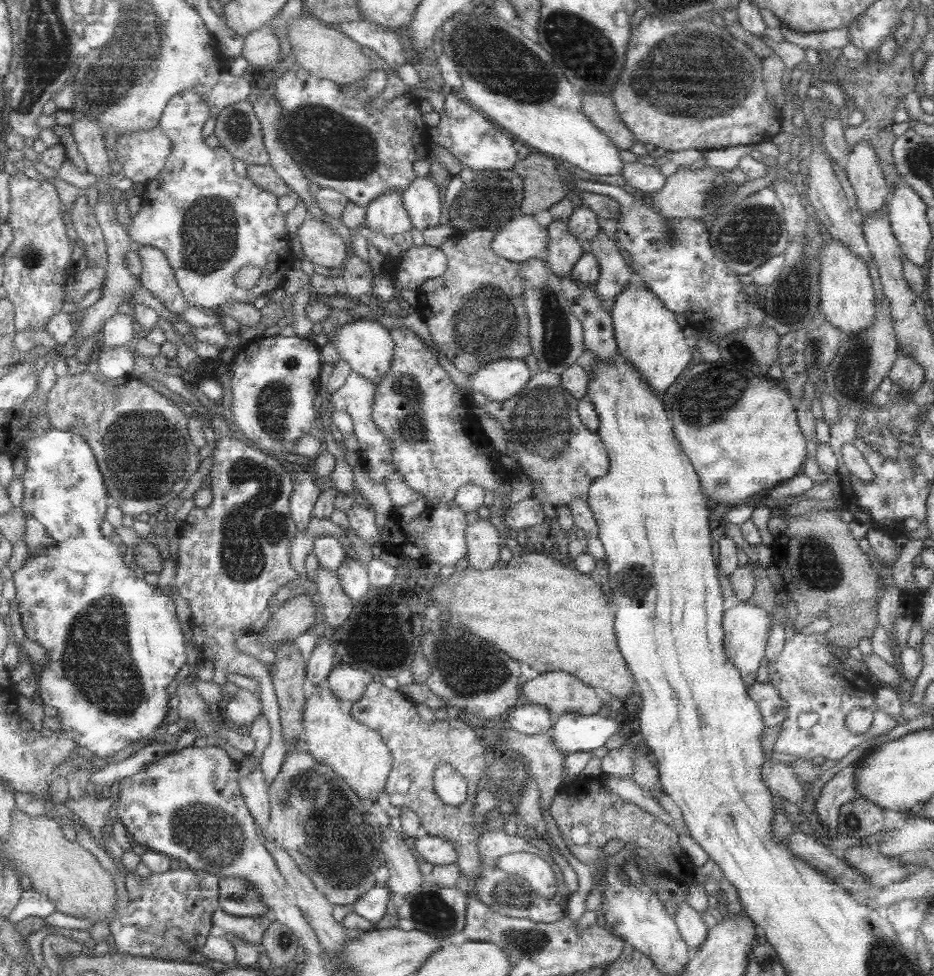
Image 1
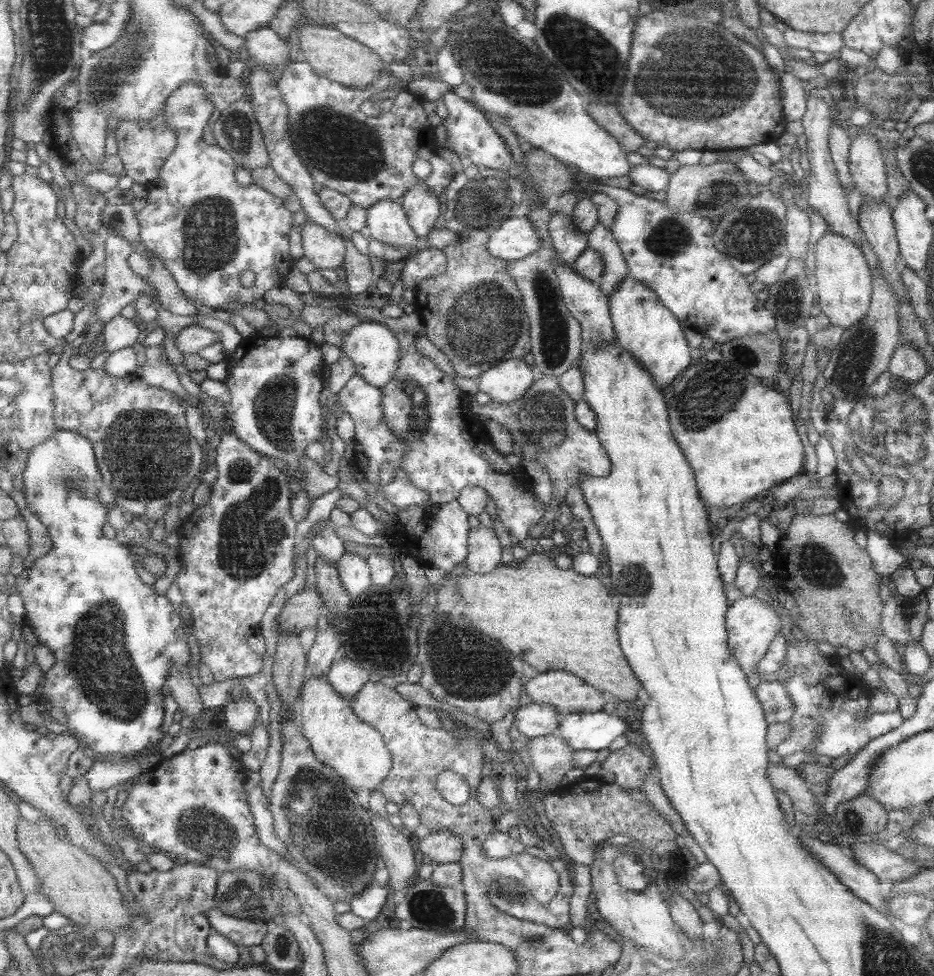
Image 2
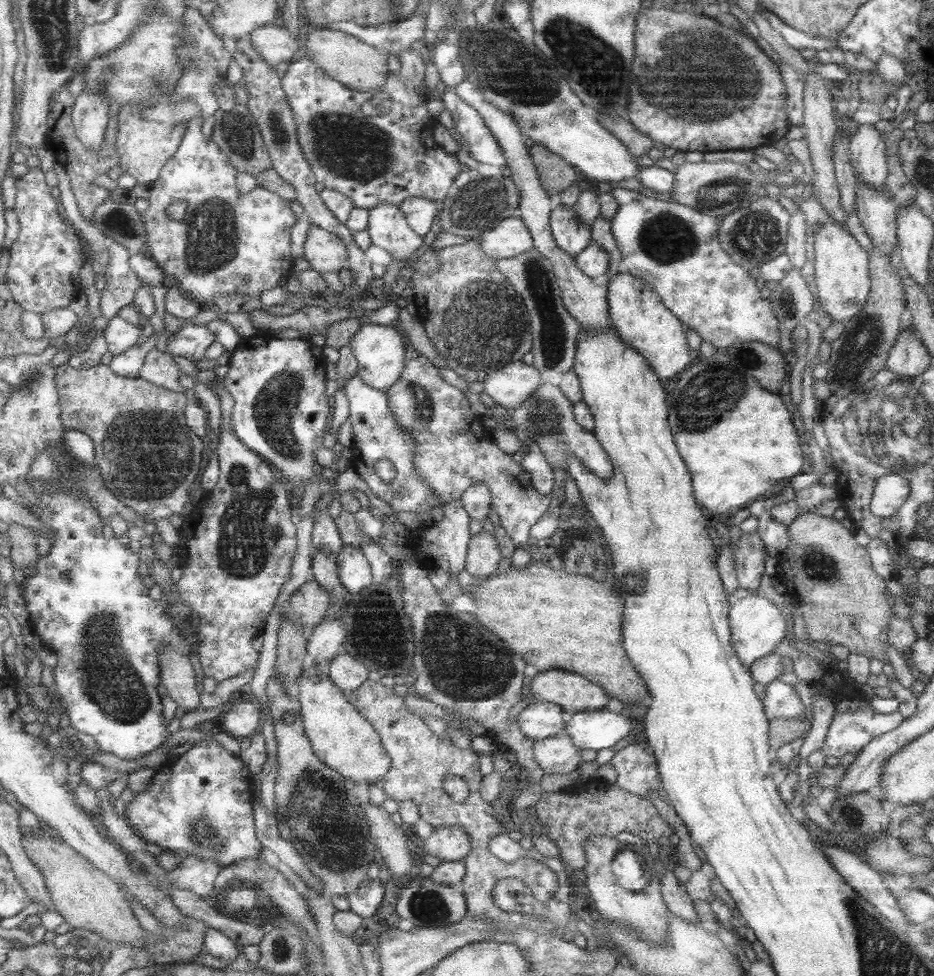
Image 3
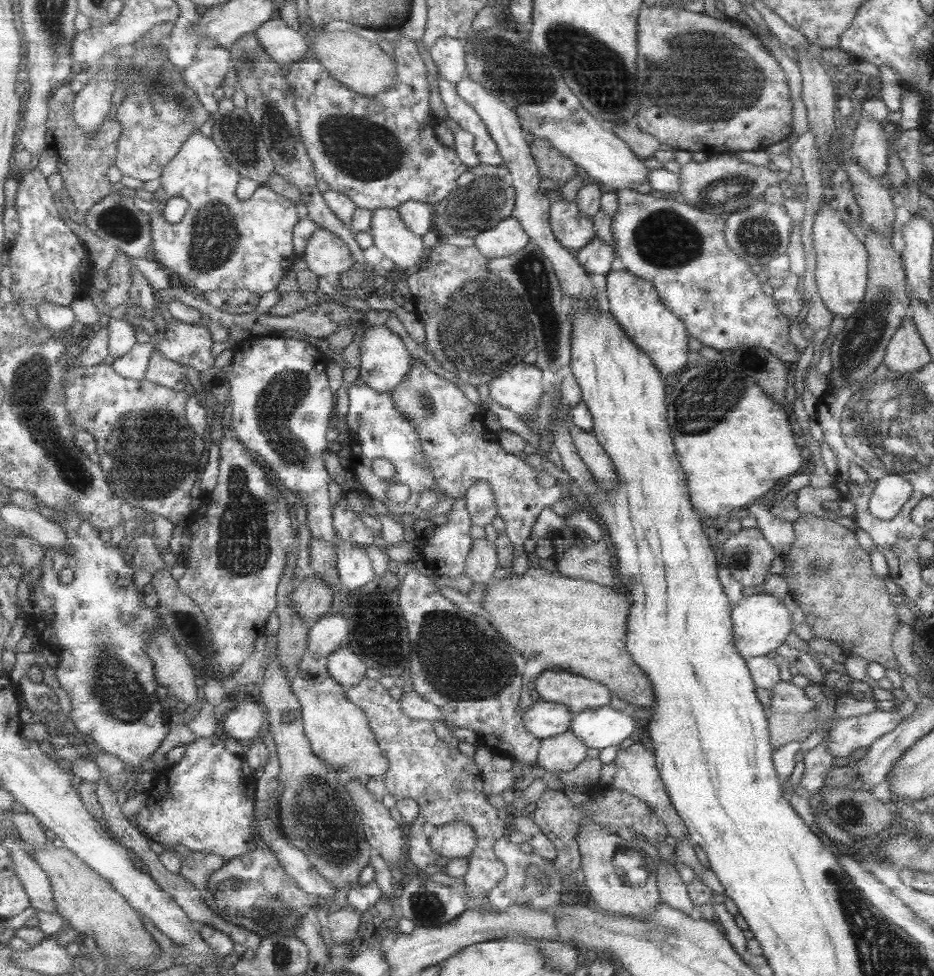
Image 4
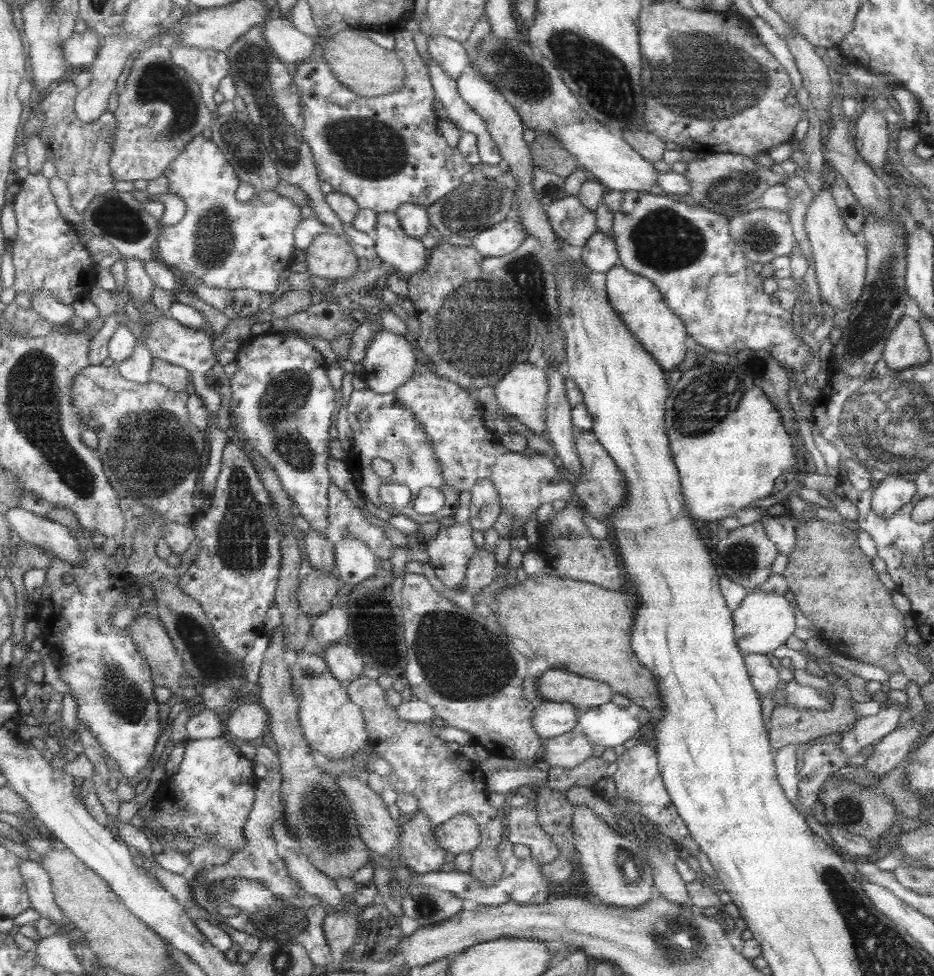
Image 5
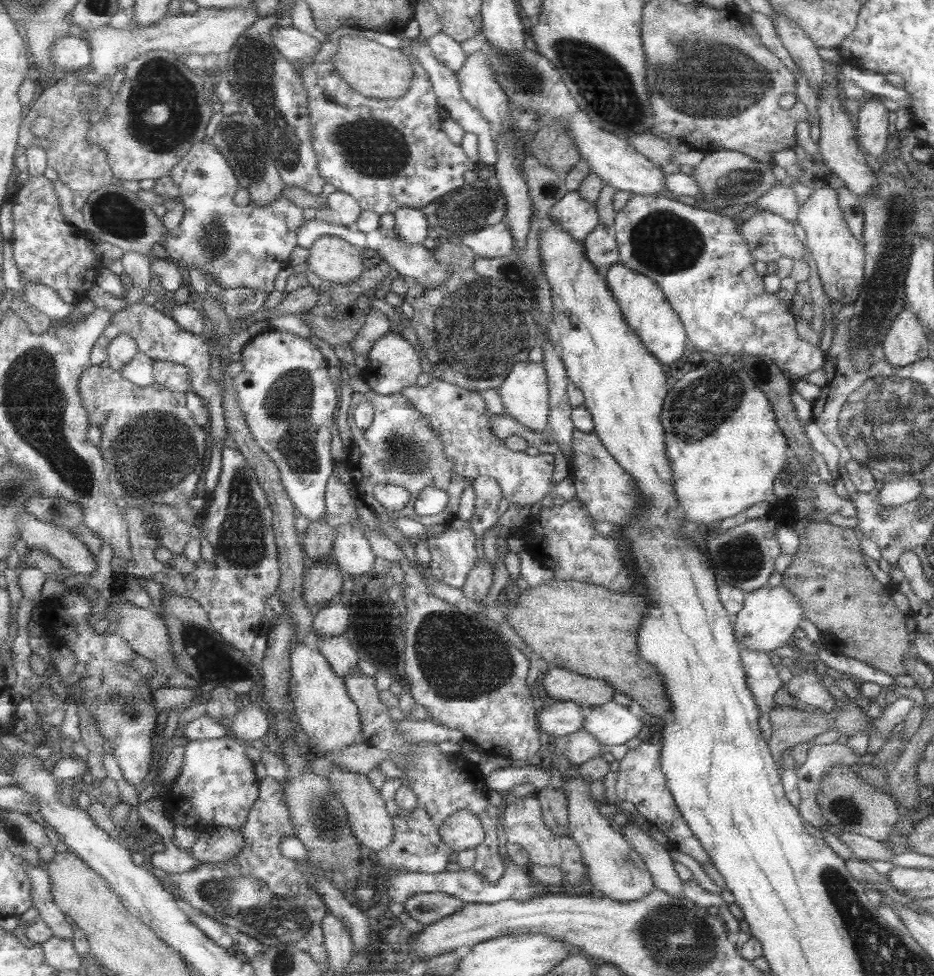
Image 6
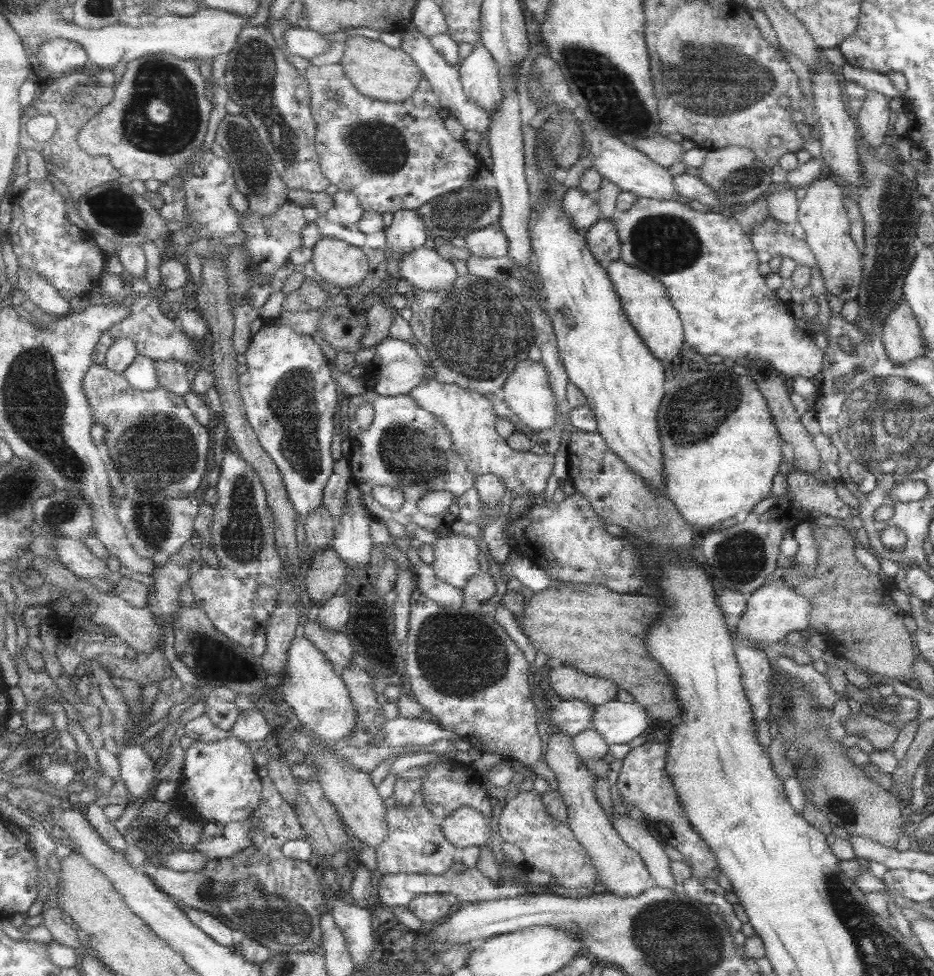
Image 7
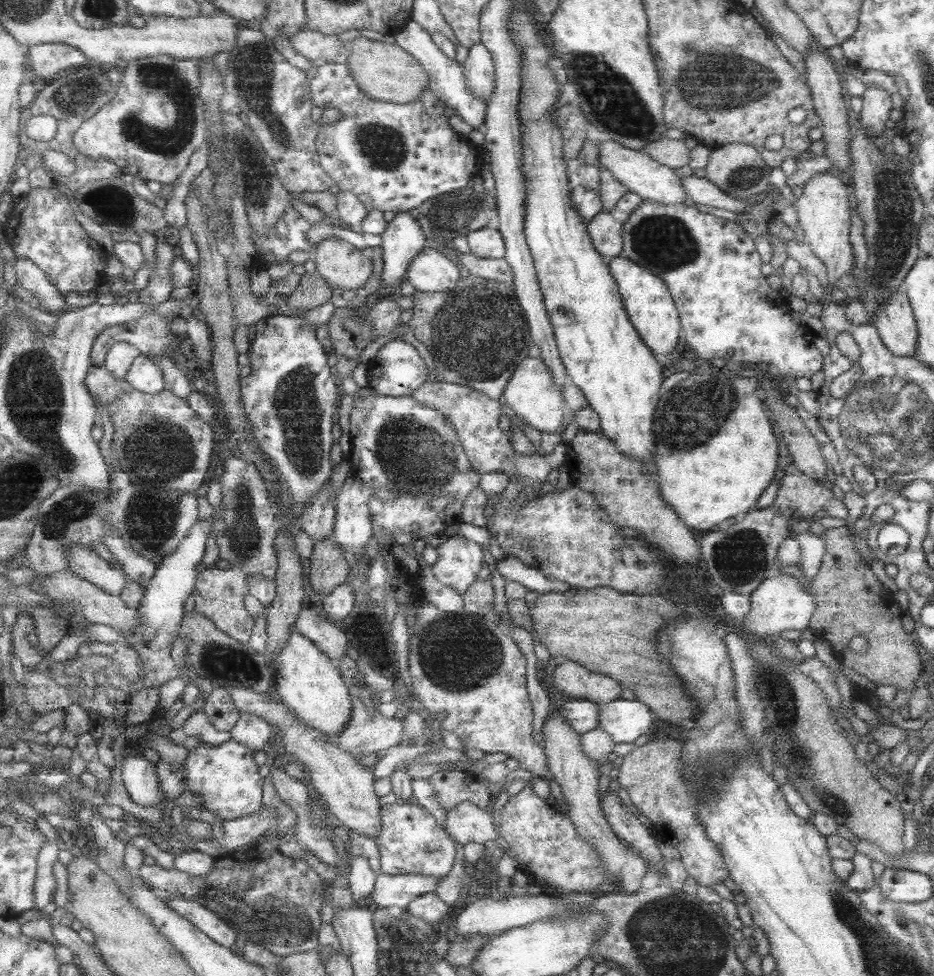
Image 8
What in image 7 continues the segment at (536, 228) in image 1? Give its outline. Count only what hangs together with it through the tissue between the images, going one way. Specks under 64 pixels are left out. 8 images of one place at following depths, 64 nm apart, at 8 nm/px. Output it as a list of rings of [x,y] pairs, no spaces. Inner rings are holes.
[[[497,223],[471,231],[464,240],[473,256],[499,258],[507,252],[507,239]]]

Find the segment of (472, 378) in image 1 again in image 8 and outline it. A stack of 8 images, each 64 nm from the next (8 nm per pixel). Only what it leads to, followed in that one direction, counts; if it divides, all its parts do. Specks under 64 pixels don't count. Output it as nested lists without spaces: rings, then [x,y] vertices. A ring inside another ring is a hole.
[[[539,357],[524,358],[515,368],[512,376],[508,378],[507,386],[501,393],[503,402],[522,423],[535,428],[545,434],[561,434],[561,424],[565,412],[561,387],[552,381],[552,374]]]

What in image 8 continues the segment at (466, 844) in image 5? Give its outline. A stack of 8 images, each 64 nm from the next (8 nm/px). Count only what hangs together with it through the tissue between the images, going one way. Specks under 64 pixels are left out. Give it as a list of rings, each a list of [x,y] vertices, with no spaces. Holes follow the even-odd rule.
[[[463,802],[447,813],[446,830],[455,842],[462,845],[483,844],[498,837],[488,811],[483,811],[469,802]]]

